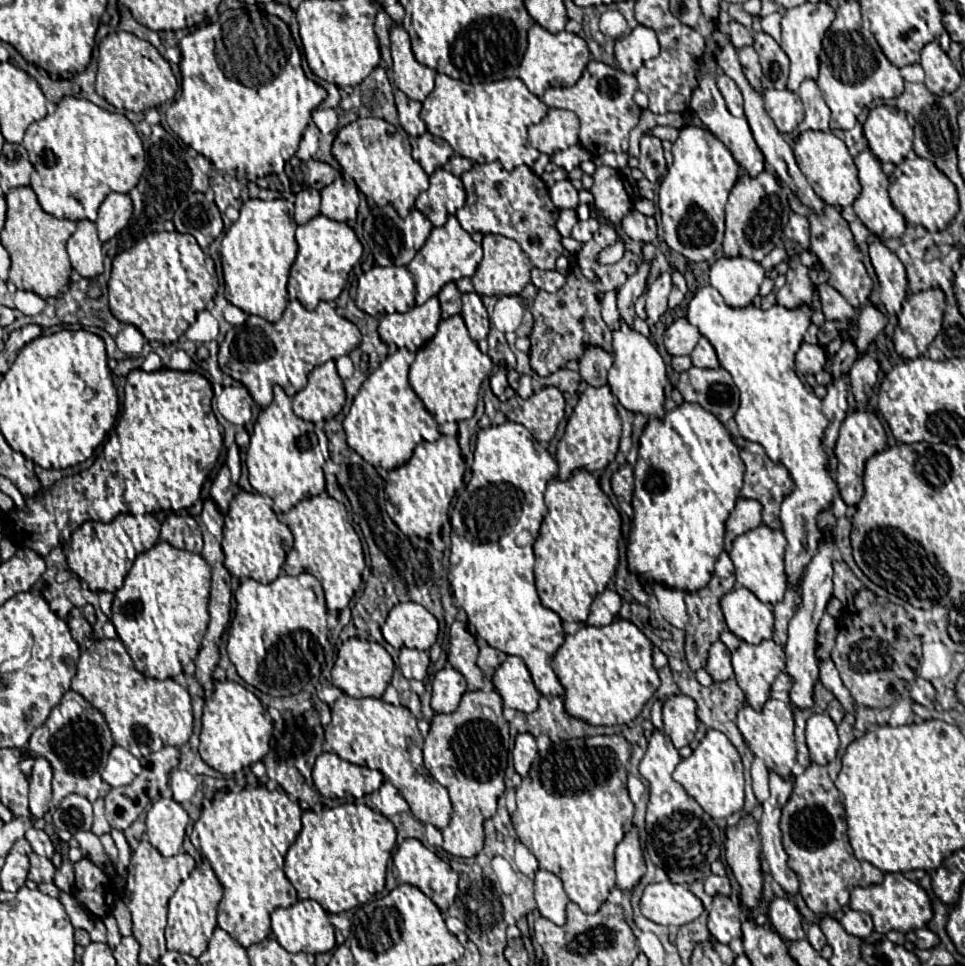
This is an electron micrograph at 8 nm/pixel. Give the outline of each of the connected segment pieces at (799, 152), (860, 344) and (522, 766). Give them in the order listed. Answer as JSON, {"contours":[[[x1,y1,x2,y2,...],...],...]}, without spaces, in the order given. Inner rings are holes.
{"contours":[[[808,131,808,133,800,133,800,137,794,141,792,149,794,149,794,157,796,157,800,171,806,175,810,187,824,203,848,207,858,199,858,195,862,191,860,181,858,181,858,169,842,139,838,139,832,133]],[[872,305,864,307,858,315,856,321,856,341,854,341,857,349,857,358,860,358,866,349,870,347,870,343,876,339,878,333,884,331,886,325,886,317]],[[522,733,516,737,516,747,514,747,514,769,520,777,528,777,532,761,538,757,536,749,536,739,530,733]]]}

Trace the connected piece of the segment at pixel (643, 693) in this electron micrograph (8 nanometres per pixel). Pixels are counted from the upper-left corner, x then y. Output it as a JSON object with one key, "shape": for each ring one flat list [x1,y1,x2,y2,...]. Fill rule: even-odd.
{"shape":[[616,619,606,627,582,627,566,635,564,645,552,659,552,669,566,689,564,709,570,717,592,727,628,725,660,687,658,671,652,665,652,643,636,625,624,619]]}

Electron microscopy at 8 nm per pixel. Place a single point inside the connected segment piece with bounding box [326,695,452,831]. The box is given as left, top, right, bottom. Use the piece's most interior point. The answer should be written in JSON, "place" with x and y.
{"place":[368,732]}

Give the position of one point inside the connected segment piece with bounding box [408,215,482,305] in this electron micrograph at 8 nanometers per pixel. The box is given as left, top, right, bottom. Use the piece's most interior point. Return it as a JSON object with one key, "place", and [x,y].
{"place":[449,254]}

